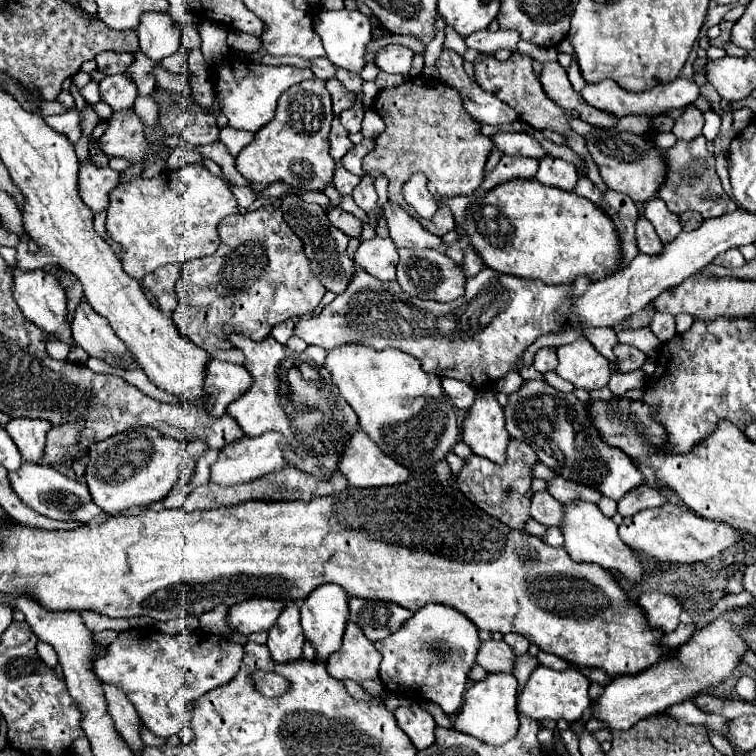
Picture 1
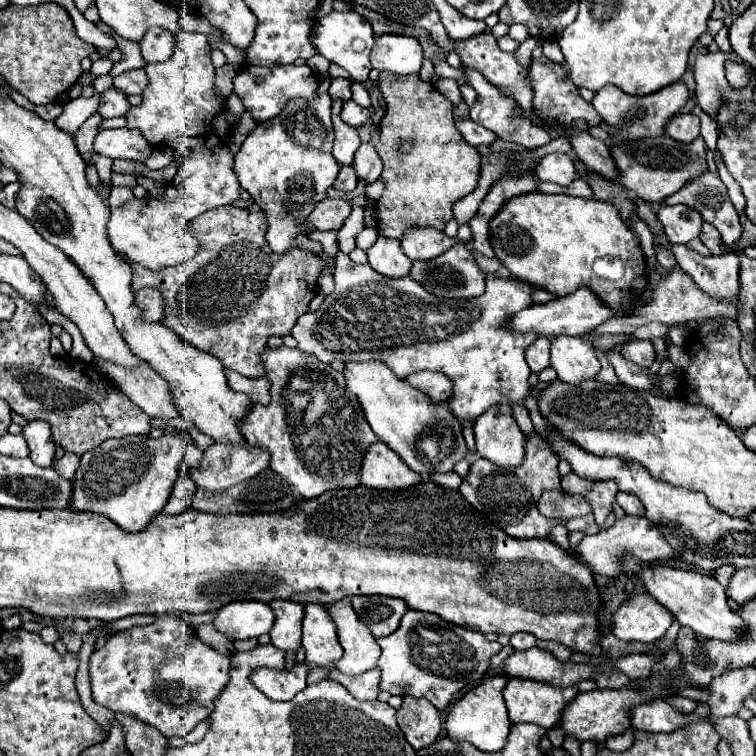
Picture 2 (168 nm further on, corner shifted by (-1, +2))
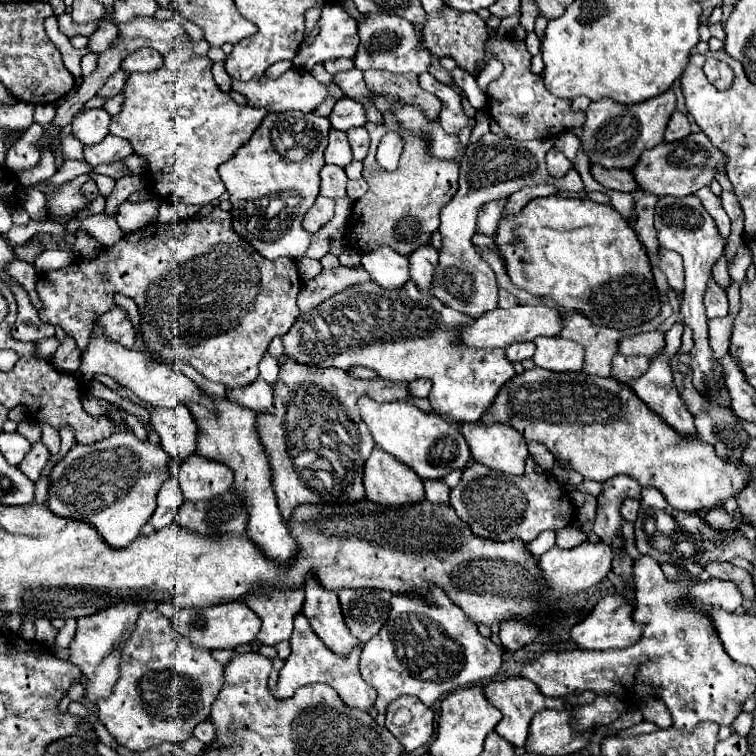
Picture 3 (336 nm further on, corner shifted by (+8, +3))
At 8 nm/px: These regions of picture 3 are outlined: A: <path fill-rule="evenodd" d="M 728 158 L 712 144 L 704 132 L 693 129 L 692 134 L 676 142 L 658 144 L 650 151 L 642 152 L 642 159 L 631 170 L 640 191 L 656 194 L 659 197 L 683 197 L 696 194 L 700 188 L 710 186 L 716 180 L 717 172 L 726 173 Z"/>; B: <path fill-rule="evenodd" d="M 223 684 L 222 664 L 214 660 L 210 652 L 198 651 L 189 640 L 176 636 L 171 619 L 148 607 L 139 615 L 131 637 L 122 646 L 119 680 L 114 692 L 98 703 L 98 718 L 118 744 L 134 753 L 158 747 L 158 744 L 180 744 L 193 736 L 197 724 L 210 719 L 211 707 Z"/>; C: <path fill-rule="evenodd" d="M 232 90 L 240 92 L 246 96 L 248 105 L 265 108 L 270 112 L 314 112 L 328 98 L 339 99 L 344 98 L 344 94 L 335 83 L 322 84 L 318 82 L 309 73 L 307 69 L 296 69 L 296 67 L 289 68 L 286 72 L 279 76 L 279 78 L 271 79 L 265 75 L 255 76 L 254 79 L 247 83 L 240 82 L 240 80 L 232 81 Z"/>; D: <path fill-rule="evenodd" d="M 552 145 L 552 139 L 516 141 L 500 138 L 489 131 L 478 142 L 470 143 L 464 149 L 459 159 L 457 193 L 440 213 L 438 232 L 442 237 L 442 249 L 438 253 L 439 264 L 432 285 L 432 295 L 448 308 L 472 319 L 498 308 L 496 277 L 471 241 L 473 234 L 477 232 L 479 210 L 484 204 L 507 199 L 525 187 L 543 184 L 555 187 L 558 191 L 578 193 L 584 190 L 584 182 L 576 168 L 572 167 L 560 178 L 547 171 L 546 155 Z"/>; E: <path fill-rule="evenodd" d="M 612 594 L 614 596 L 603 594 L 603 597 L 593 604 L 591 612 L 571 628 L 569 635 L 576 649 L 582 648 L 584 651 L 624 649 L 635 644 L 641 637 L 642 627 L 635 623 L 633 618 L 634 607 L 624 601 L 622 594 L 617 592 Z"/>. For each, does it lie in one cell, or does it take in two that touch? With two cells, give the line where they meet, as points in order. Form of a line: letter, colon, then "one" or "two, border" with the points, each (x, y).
A: one
B: one
C: one
D: one
E: one

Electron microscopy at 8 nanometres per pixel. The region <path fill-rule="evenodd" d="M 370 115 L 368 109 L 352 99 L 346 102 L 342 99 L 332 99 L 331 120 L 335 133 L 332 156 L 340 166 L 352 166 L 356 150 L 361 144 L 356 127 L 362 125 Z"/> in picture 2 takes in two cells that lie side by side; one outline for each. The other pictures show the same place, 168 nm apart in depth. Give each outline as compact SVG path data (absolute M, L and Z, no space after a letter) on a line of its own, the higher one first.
M332 99L331 120L335 133L332 156L336 158L340 166L352 166L353 158L356 150L360 147L361 139L357 135L356 128L342 121L341 111L343 105L342 99Z
M352 99L344 102L344 105L342 106L342 121L354 128L362 125L370 115L371 113L368 112L368 109L358 103L355 103Z

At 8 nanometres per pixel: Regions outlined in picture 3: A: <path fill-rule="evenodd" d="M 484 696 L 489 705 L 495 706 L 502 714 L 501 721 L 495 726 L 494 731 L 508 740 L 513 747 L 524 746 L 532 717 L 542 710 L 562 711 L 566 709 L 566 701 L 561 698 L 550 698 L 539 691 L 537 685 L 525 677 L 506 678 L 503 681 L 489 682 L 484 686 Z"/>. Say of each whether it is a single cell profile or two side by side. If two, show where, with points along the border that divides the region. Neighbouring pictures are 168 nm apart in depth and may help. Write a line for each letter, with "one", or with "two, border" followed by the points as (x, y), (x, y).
A: one

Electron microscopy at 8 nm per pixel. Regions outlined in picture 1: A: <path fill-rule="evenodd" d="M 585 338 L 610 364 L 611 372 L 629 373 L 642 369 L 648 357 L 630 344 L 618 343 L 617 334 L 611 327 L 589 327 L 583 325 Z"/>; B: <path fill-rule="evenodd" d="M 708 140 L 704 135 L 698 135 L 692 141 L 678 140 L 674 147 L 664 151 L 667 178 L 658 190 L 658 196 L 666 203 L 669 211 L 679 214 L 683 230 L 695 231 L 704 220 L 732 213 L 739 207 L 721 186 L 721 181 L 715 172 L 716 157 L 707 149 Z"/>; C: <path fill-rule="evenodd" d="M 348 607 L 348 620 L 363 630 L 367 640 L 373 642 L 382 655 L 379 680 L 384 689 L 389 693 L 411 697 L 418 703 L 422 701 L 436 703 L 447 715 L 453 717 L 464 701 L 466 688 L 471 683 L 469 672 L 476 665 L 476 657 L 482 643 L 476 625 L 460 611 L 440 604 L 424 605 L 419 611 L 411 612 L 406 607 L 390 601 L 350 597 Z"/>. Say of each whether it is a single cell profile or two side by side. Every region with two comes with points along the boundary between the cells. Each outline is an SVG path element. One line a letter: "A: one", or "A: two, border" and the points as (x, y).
A: two, border (617, 341), (613, 346), (612, 353), (616, 358), (618, 371)
B: two, border (679, 214), (687, 210), (693, 210), (698, 212), (703, 220)
C: two, border (414, 613), (394, 632), (373, 643)

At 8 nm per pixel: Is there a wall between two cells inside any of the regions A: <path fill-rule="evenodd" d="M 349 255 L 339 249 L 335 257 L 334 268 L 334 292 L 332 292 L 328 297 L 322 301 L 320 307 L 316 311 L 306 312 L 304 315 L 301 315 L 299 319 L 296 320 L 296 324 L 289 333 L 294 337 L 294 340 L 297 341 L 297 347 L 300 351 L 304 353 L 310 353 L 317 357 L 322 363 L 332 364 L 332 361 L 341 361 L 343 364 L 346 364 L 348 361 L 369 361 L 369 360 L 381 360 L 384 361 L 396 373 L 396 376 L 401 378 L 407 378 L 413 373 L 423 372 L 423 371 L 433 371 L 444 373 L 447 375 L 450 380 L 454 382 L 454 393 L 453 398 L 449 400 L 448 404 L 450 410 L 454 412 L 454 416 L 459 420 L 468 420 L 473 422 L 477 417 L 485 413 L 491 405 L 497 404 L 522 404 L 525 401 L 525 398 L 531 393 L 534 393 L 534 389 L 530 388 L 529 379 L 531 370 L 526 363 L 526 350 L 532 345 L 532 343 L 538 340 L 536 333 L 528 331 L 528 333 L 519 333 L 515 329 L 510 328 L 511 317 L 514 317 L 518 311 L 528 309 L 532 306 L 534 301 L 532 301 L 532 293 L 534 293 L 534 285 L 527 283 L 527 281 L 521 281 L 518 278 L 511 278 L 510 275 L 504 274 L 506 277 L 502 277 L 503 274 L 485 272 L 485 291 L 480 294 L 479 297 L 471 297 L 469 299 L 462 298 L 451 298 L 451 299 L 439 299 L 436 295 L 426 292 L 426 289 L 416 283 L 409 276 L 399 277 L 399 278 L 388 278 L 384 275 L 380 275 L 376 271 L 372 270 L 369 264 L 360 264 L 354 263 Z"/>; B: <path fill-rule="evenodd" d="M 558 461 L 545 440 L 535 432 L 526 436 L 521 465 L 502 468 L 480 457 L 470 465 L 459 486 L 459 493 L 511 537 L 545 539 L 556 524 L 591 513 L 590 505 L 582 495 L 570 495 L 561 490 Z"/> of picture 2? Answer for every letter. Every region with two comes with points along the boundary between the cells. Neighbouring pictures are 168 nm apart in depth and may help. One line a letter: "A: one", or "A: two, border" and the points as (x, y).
A: one
B: two, border (560, 490), (546, 489), (537, 499), (536, 507), (544, 516), (554, 517), (561, 521)

